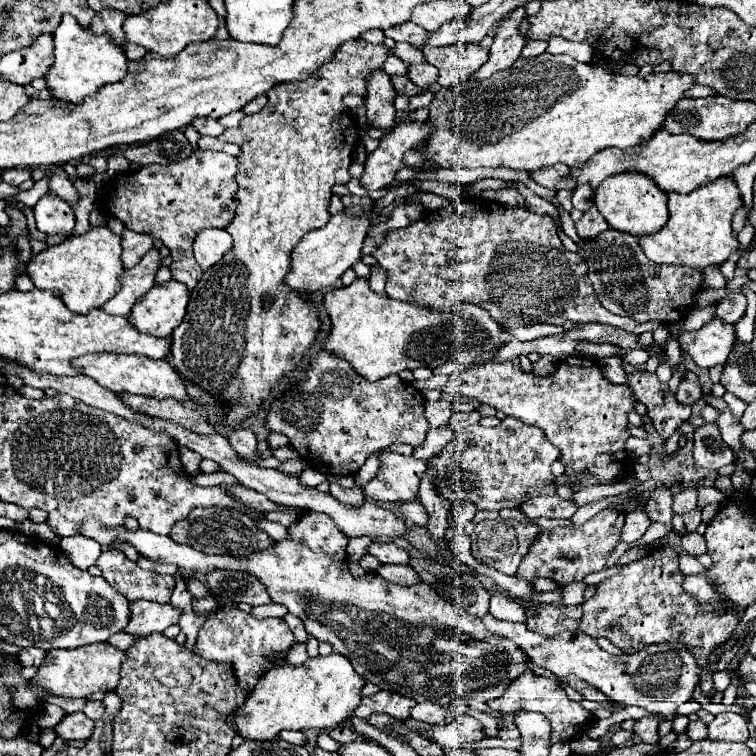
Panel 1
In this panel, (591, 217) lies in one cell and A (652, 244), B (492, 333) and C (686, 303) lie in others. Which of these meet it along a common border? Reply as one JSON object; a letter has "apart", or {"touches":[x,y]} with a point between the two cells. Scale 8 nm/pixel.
{"A":"apart","B":"apart","C":{"touches":[597,235]}}

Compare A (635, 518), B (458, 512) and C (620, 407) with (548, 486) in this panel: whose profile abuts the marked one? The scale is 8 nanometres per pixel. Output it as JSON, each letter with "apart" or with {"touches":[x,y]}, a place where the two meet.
{"A":"apart","B":{"touches":[467,502]},"C":{"touches":[542,431]}}

